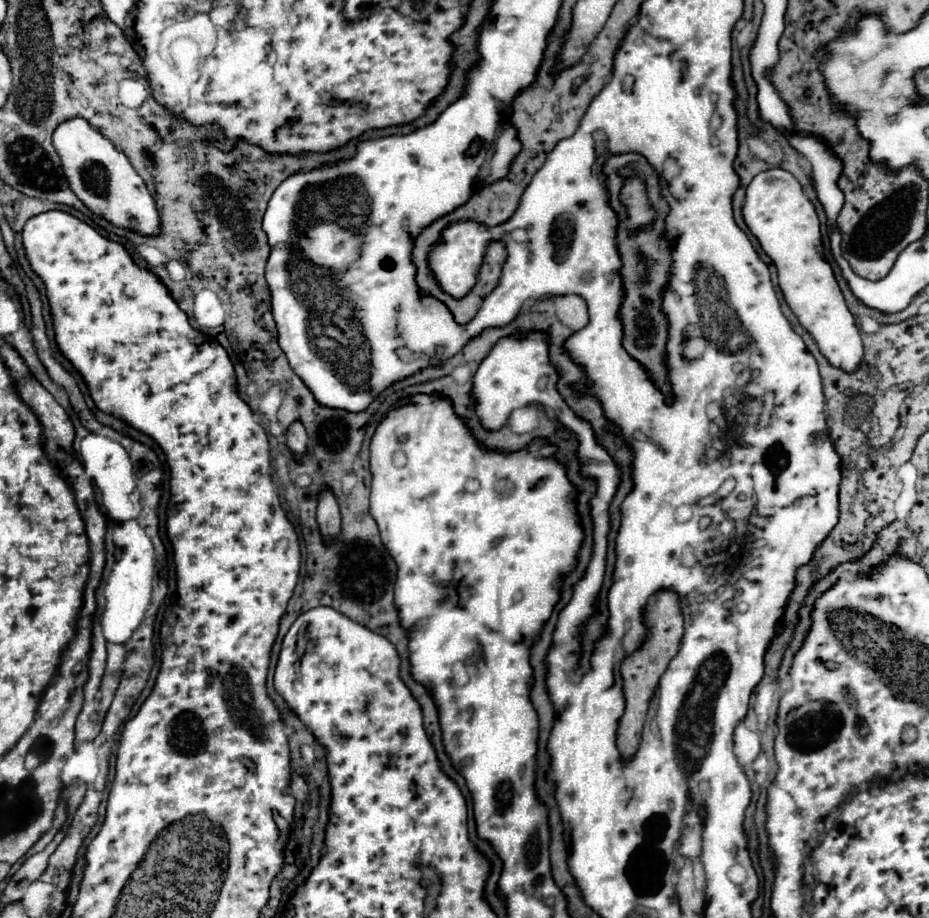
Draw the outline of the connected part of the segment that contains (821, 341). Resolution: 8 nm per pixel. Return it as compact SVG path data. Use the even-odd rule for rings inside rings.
M782 168L760 172L746 188L742 218L750 232L758 238L760 248L776 264L784 300L796 314L802 328L814 336L822 356L832 366L844 368L844 372L856 372L856 368L860 368L860 360L864 360L862 338L850 310L846 308L832 268L822 258L820 222L798 180Z

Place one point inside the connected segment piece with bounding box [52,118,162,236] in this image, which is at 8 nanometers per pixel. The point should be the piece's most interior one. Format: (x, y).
(102, 177)

